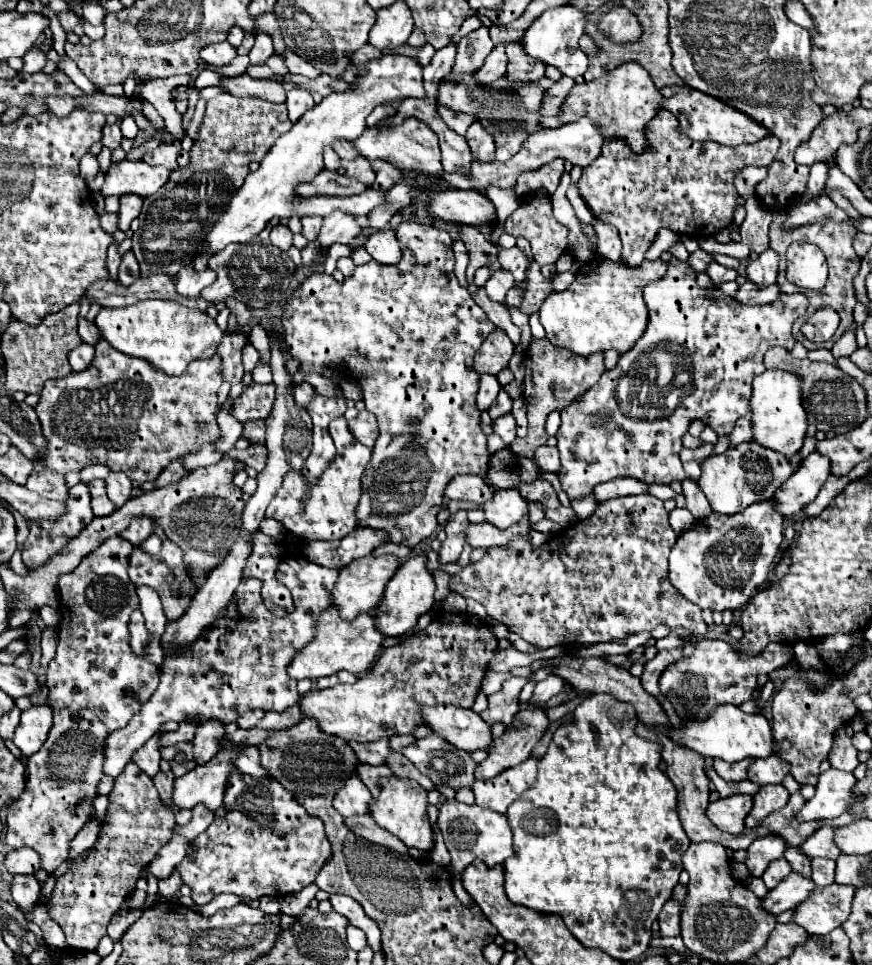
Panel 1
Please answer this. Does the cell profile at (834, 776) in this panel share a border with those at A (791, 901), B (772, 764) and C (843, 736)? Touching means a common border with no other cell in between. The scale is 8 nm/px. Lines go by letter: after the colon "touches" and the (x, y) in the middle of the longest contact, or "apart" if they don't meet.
A: apart
B: apart
C: touches (842, 770)

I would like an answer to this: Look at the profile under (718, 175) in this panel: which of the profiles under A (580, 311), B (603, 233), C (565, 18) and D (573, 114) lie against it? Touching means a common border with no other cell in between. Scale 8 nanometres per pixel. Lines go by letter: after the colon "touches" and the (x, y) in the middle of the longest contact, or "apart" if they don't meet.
A: touches (628, 266)
B: touches (617, 232)
C: apart
D: touches (646, 137)

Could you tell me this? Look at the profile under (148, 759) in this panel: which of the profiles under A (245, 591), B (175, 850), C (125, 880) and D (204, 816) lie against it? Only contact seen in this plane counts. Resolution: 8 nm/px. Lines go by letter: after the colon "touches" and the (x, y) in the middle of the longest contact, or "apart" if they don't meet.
A: touches (141, 746)
B: apart
C: touches (141, 769)
D: apart

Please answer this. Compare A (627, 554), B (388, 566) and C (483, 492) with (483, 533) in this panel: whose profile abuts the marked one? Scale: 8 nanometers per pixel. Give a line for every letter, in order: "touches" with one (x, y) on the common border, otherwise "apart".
A: touches (508, 542)
B: apart
C: apart

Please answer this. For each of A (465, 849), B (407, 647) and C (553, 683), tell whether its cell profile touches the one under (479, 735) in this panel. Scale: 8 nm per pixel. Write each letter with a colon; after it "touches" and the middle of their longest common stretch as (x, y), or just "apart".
A: apart
B: touches (438, 704)
C: apart

